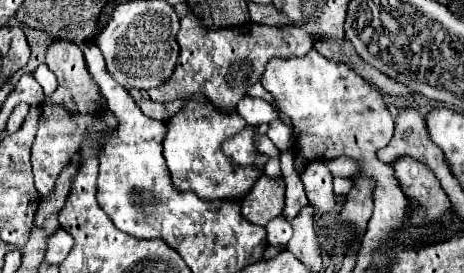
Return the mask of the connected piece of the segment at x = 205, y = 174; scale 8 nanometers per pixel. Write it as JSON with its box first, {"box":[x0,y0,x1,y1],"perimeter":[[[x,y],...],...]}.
{"box":[163,103,259,201],"perimeter":[[[189,103],[177,115],[167,121],[167,135],[163,141],[163,155],[167,159],[167,167],[171,171],[173,185],[181,191],[193,191],[205,201],[213,199],[243,199],[243,195],[251,189],[255,179],[259,179],[259,171],[251,167],[237,167],[221,153],[221,143],[243,129],[247,123],[233,111],[225,113],[213,105]]]}

